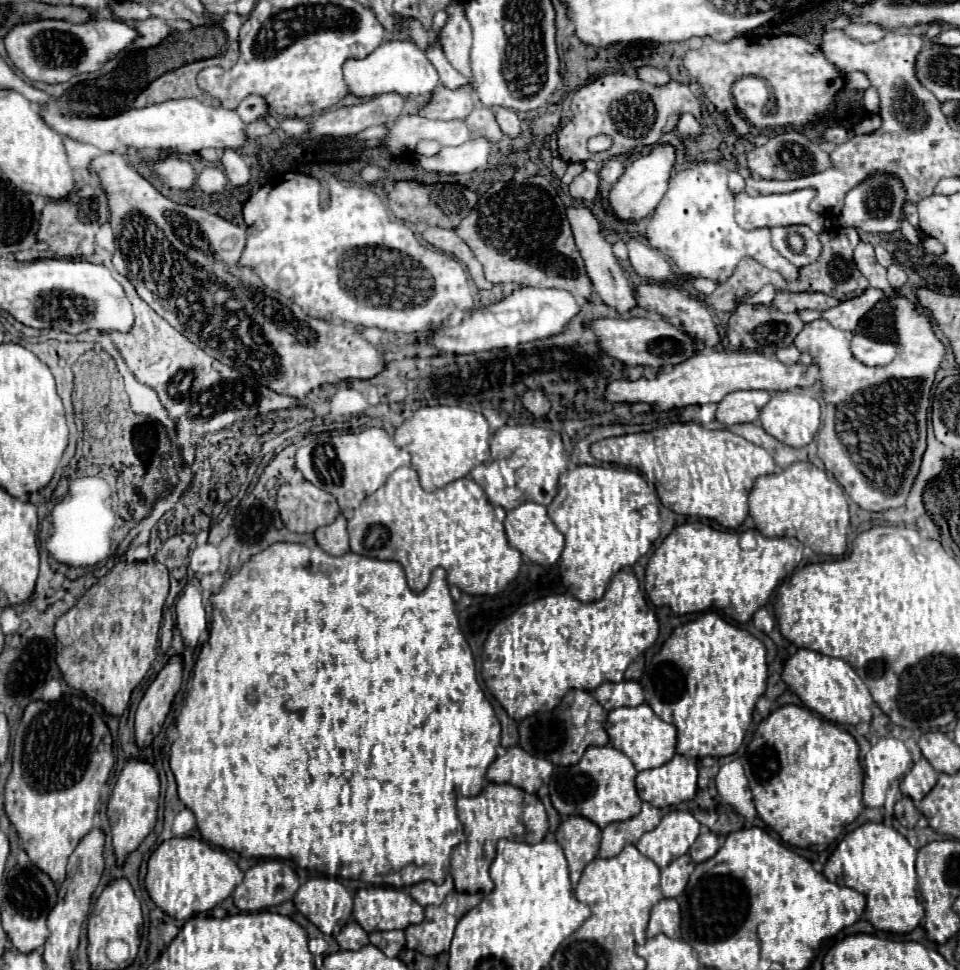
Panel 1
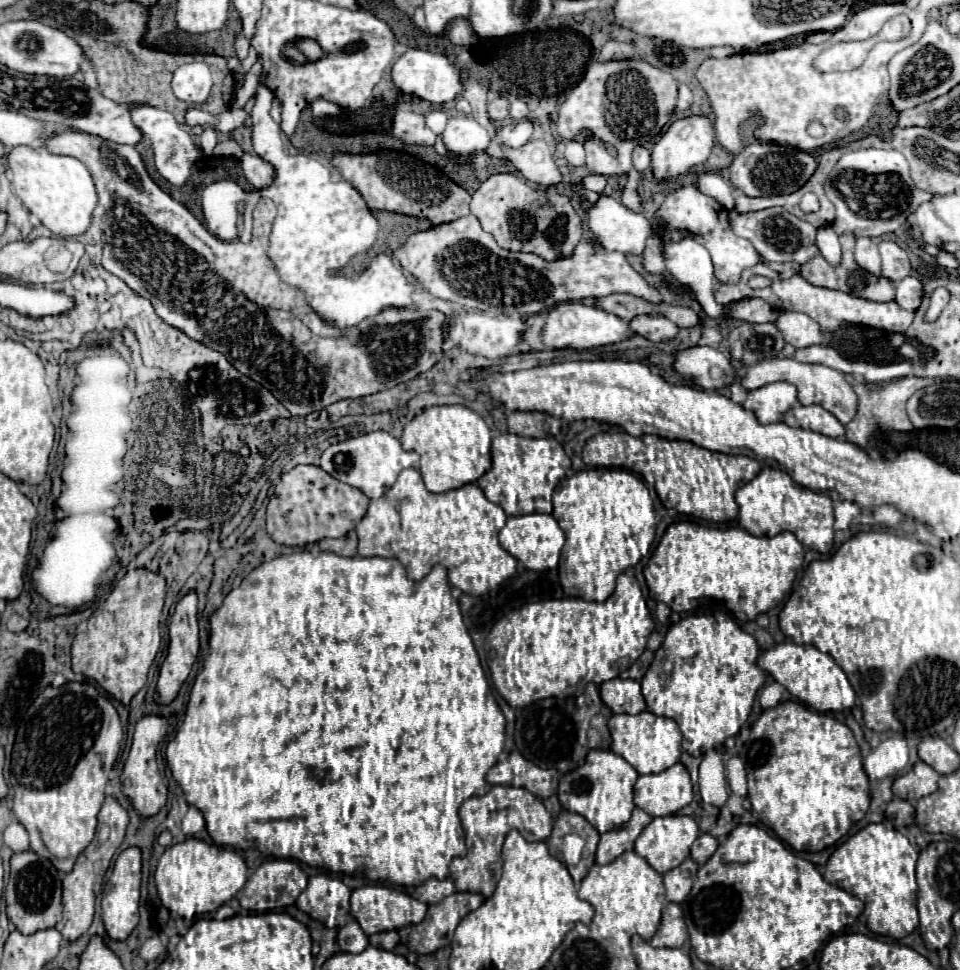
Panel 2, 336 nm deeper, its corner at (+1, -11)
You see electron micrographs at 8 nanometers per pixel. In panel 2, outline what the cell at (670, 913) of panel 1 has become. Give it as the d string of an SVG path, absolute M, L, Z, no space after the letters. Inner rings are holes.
M667 904L661 916L661 926L651 938L651 944L657 948L681 948L687 942L687 926L679 904Z

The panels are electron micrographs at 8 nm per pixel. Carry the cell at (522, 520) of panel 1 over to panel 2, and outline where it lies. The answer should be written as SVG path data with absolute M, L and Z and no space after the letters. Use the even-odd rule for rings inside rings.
M525 514L525 516L507 518L505 528L499 532L499 542L513 558L523 562L527 569L543 572L543 570L557 568L565 534L551 514Z

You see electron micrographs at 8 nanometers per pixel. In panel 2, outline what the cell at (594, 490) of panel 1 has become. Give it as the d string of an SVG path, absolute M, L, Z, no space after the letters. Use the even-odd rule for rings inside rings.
M619 468L581 470L557 484L553 492L553 518L565 532L565 546L559 560L563 592L587 602L605 602L615 590L617 576L649 554L655 540L656 512L649 490L641 478Z

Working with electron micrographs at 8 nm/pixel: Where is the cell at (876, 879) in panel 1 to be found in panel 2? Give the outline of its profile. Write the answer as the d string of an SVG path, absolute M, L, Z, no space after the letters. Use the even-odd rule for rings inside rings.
M869 824L837 846L825 866L823 878L863 900L863 914L867 916L867 926L871 932L899 940L909 936L919 926L915 884L917 856L917 850L901 832L887 828L885 824Z

